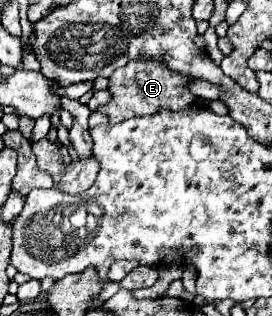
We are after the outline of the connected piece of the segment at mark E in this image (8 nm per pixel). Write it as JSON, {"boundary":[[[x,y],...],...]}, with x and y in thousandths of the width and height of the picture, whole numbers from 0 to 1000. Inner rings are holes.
{"boundary":[[[496,187],[474,193],[460,212],[438,212],[401,244],[401,294],[408,320],[393,332],[371,332],[364,351],[401,364],[408,389],[438,389],[482,370],[526,370],[563,364],[585,345],[680,345],[717,326],[717,301],[688,282],[688,269],[717,256],[702,237],[643,231],[599,193],[555,193],[555,187]]]}

